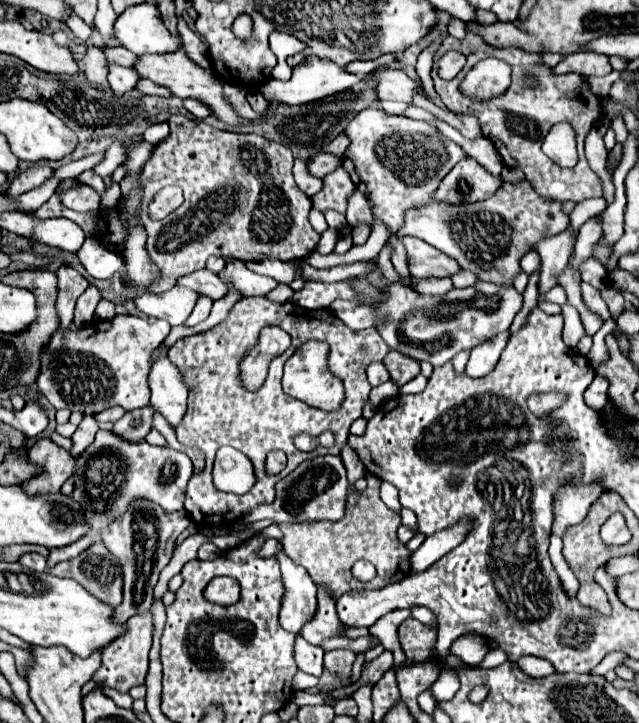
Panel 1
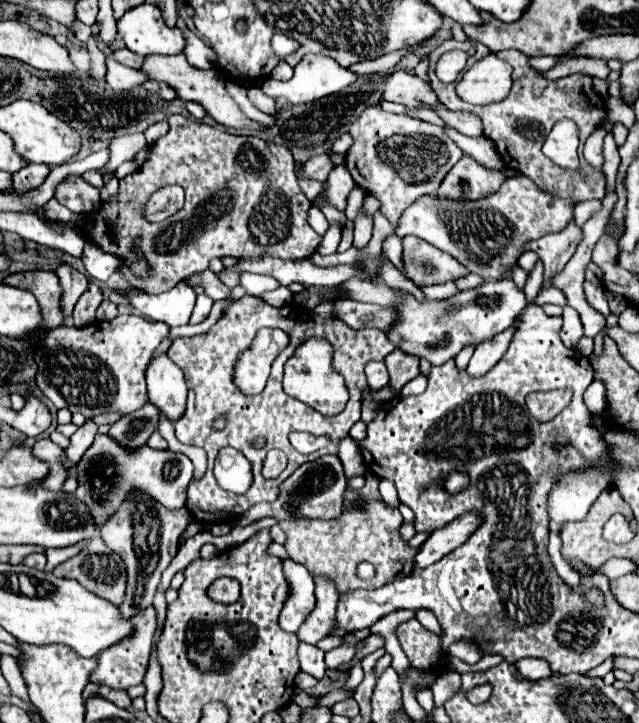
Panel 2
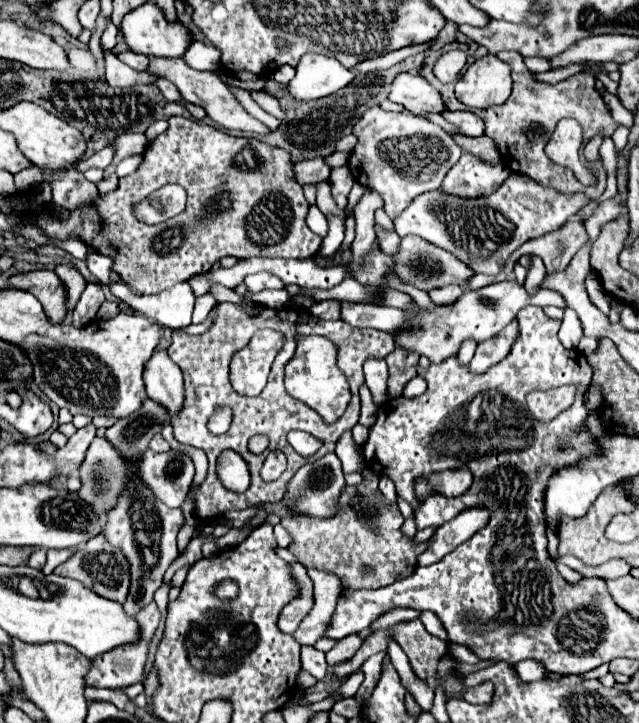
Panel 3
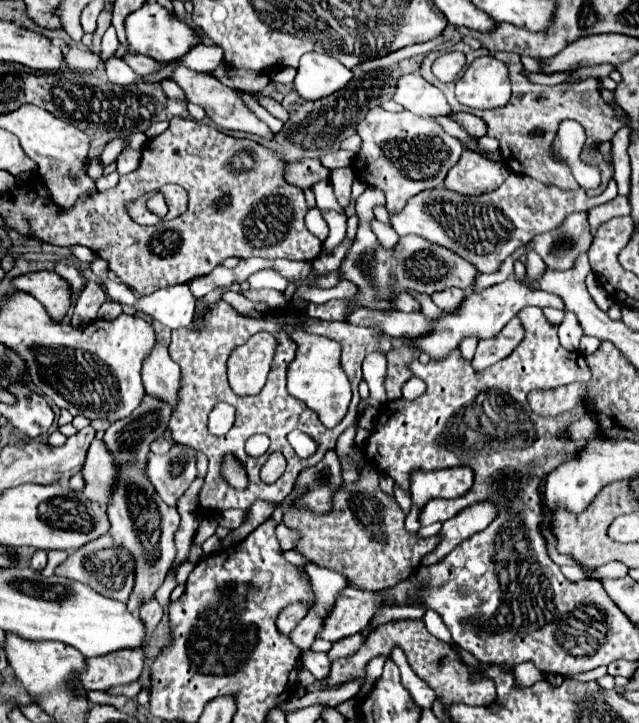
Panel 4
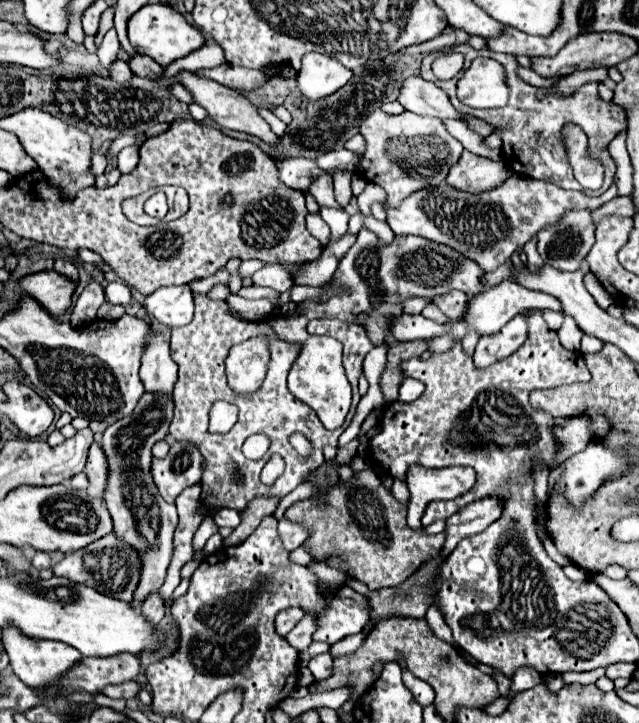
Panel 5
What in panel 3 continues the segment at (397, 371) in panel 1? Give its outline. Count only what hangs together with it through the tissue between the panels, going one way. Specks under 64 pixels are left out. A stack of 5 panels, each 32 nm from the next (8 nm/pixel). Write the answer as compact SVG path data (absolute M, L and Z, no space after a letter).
M396 346L388 356L388 396L390 398L398 398L402 394L402 388L408 380L412 380L416 376L416 362L418 362L418 354L410 352L402 346Z

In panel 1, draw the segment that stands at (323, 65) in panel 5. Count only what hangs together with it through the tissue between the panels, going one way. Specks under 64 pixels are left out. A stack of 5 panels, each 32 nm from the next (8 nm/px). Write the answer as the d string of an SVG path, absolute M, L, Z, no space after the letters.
M306 56L304 62L294 68L294 74L288 82L268 80L260 86L260 90L272 102L282 102L282 104L292 106L292 104L308 104L308 102L316 102L316 100L334 96L338 92L344 92L344 90L352 88L356 82L358 82L358 76L346 72L342 66L334 64L332 60L324 60L324 58L318 58L318 56Z

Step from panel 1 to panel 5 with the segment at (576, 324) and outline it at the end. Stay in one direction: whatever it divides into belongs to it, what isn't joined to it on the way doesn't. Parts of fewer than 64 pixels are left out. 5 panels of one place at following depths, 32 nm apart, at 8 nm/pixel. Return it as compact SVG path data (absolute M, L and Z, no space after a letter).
M566 318L562 328L558 330L558 338L562 342L564 348L568 350L580 350L580 338L582 338L582 332L574 326L574 320L572 318Z

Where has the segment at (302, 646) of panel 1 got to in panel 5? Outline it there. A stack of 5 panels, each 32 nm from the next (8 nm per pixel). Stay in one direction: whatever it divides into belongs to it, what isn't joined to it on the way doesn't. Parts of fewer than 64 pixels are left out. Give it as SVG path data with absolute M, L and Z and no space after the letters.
M328 652L320 654L320 656L310 660L308 668L310 668L310 672L314 674L316 680L326 680L326 678L332 676L332 656Z

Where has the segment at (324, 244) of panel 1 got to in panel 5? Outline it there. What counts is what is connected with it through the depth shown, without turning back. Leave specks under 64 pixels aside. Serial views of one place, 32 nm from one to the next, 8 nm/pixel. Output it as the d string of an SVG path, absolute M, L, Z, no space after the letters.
M330 210L330 212L322 212L322 218L326 220L326 224L332 230L332 242L338 240L346 230L348 230L348 214L340 212L340 210Z

